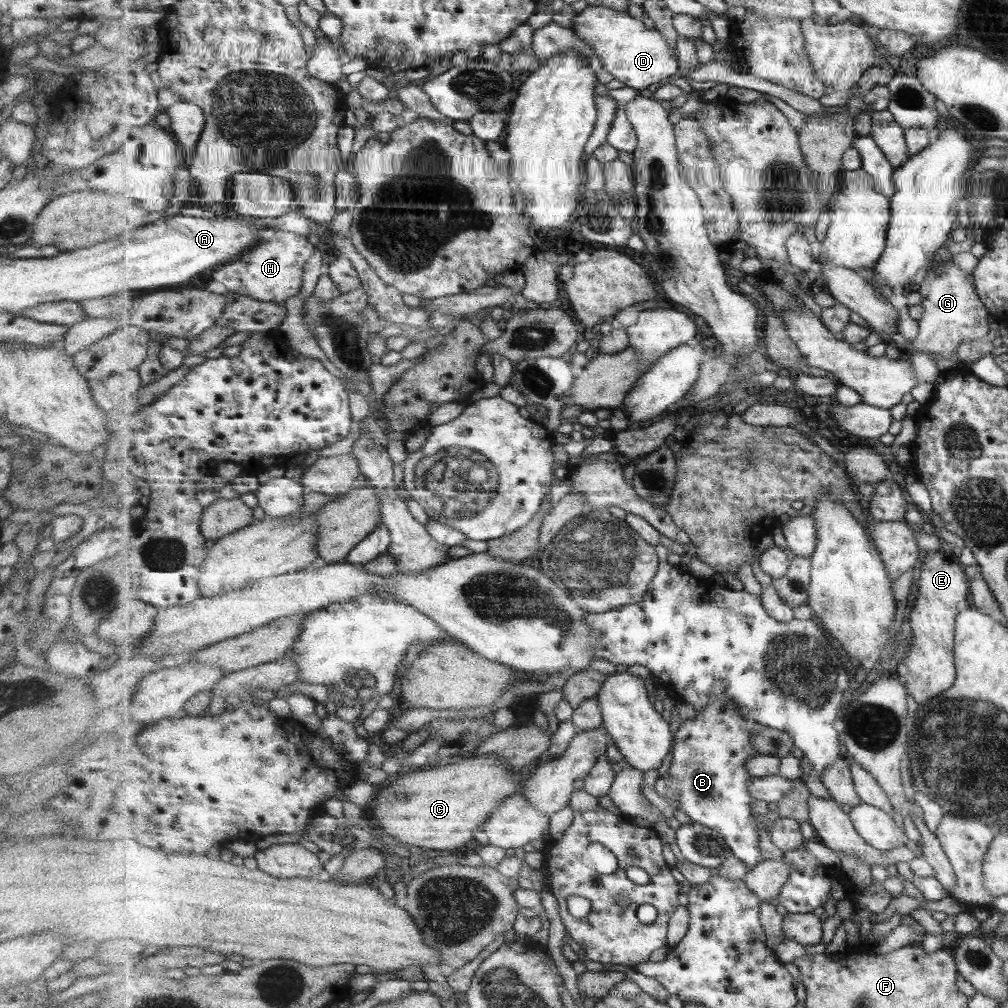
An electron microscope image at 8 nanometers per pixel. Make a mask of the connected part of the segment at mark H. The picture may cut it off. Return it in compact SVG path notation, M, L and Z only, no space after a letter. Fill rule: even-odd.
M278 230L264 237L263 241L241 260L217 267L212 279L224 285L231 293L281 304L293 296L301 297L305 264L313 254L315 254L315 244L308 237Z

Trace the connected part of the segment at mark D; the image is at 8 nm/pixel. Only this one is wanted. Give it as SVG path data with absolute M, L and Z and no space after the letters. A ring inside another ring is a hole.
M605 5L587 6L574 18L575 34L600 54L604 69L616 80L637 91L649 88L663 78L679 72L676 53L656 27L649 29L627 13L627 10L607 8Z

